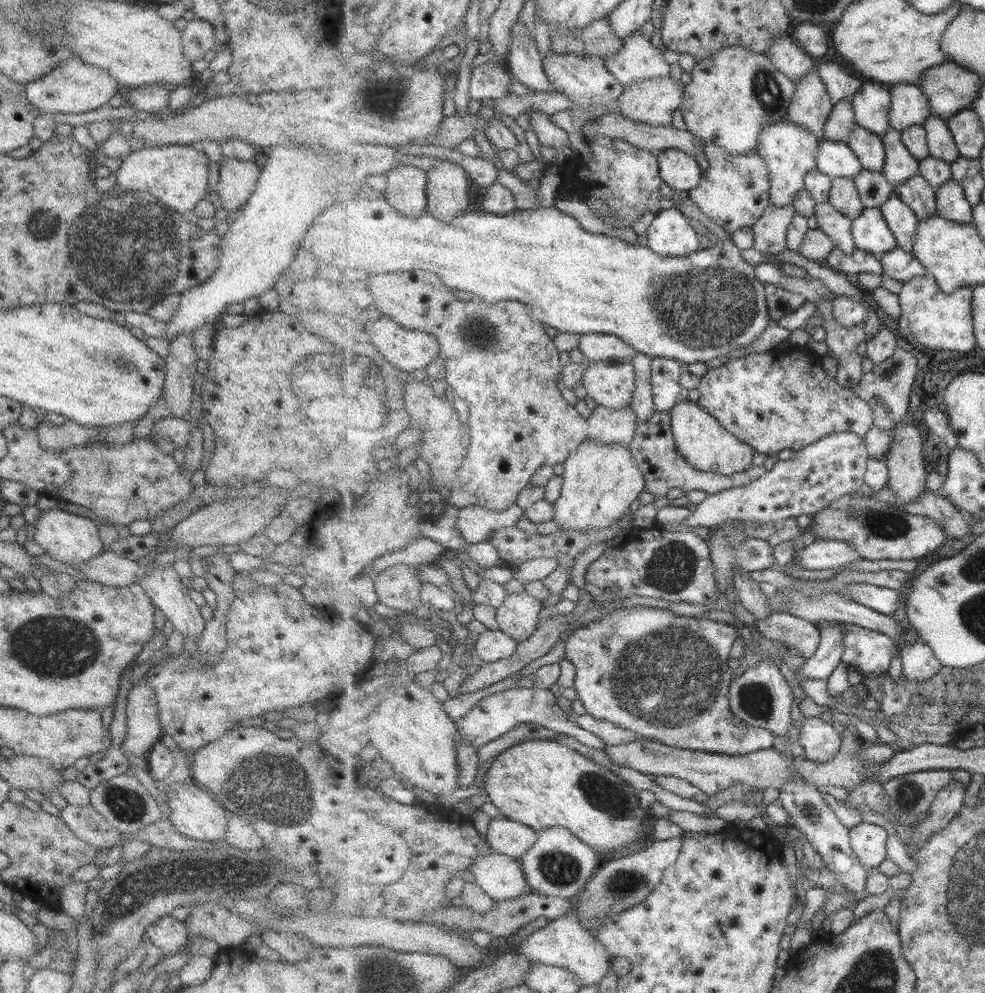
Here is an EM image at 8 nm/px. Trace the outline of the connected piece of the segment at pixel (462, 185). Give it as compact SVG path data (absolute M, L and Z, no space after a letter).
M436 160L428 171L427 212L444 221L469 209L469 174L457 163Z

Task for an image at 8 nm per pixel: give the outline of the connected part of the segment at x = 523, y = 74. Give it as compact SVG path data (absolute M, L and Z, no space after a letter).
M522 21L513 27L511 48L506 61L511 74L527 91L549 92L555 90L543 67L544 58L531 40L529 28Z

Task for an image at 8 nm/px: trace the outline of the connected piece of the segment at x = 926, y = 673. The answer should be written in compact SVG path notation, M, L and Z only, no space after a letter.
M920 639L912 645L904 645L899 658L902 660L903 674L915 681L928 681L944 668L935 657L935 652Z

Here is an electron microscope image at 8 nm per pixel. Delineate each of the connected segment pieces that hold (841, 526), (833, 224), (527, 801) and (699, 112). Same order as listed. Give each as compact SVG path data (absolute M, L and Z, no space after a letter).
M863 491L838 497L823 511L811 517L809 530L817 535L817 540L837 540L847 542L855 548L861 559L874 560L915 560L935 552L948 540L947 532L933 518L915 516L895 507L875 500Z
M830 201L816 206L816 220L817 228L830 236L843 252L851 254L857 249L852 233L853 219L837 210Z
M530 739L505 749L491 759L484 784L486 798L491 800L503 818L526 824L538 833L548 828L562 826L601 854L623 850L633 842L638 844L651 841L650 836L645 834L647 812L643 812L639 807L637 790L614 774L609 766L602 767L585 755L579 754L577 750L559 744L558 741Z
M731 46L715 52L713 58L696 64L691 74L692 81L685 87L686 95L681 110L688 130L699 136L705 144L717 143L731 154L744 155L757 150L758 138L763 128L789 118L789 108L793 104L796 84L778 70L767 54L757 54L745 46Z

